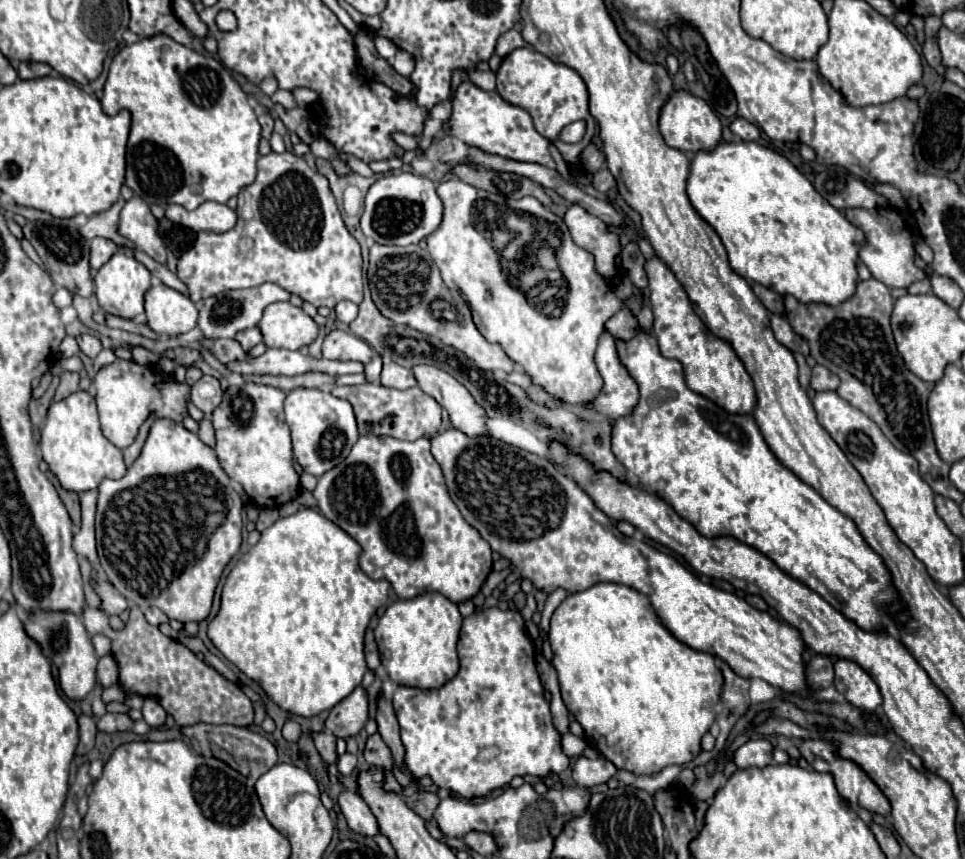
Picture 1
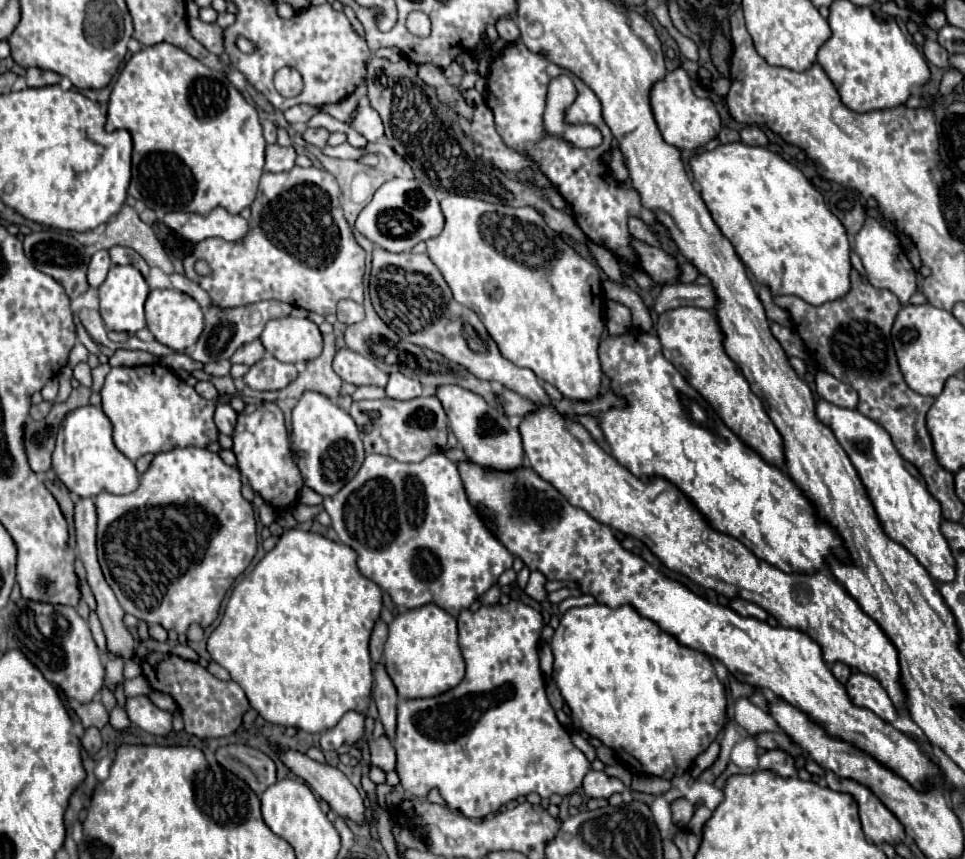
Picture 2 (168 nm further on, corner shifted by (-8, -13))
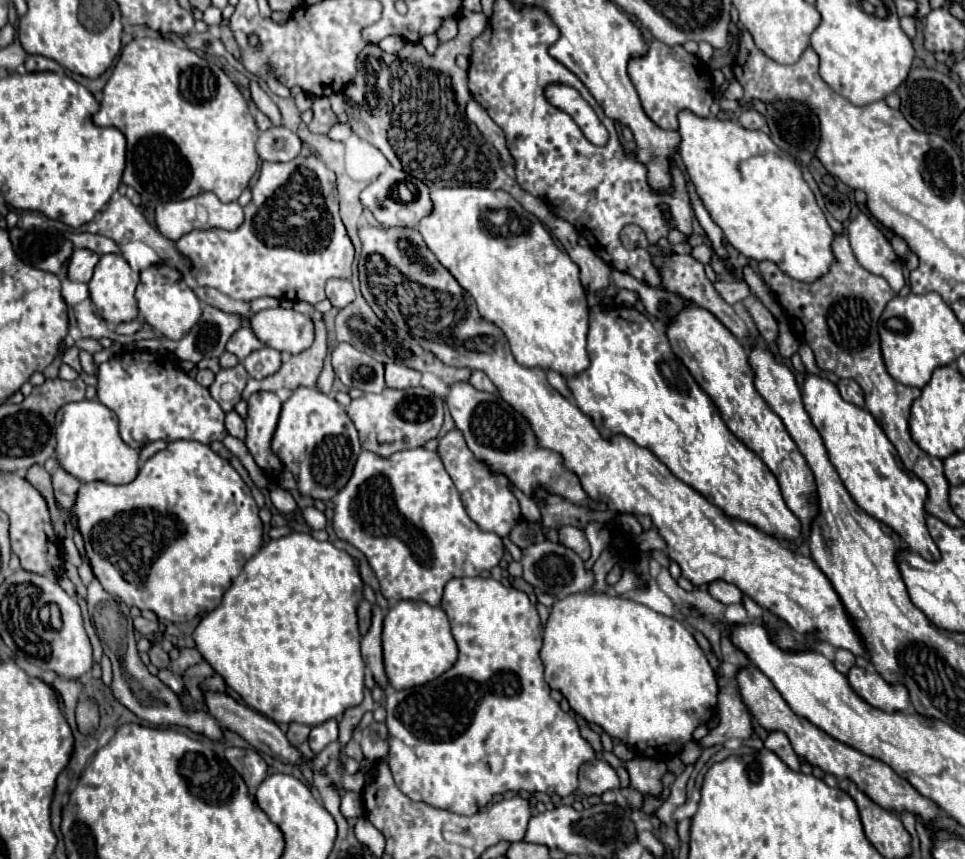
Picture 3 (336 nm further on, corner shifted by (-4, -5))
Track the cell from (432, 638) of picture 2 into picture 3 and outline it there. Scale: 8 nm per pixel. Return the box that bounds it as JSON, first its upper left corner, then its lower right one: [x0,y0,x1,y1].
[383,600,457,690]

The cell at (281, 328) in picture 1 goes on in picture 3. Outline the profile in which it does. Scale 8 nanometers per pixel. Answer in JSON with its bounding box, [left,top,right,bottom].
[251,306,315,354]

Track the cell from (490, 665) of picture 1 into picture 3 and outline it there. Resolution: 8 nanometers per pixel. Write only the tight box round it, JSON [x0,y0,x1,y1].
[385,578,595,814]

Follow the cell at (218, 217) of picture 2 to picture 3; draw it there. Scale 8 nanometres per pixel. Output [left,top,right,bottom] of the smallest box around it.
[155,192,243,240]

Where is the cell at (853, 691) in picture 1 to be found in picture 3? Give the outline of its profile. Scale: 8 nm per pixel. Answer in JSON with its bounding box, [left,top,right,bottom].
[847,666,909,712]

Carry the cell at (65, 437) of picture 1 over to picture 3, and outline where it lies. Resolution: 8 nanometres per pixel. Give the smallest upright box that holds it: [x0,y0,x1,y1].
[57,400,139,484]

